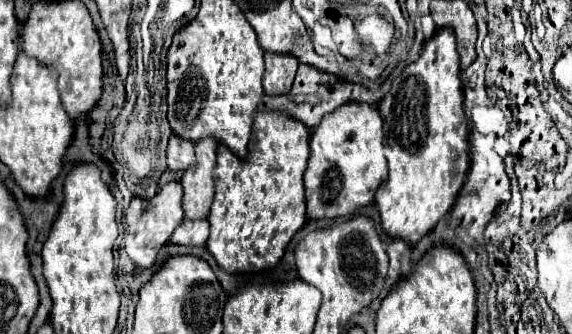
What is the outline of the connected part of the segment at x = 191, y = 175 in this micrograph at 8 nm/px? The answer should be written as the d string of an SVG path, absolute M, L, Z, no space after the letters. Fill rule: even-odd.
M203 137L195 143L197 163L191 165L183 177L183 211L189 219L203 219L209 213L213 201L213 169L217 141L213 137Z

